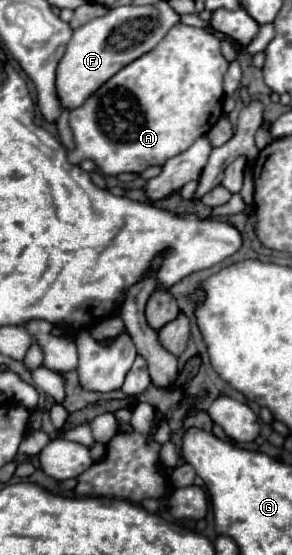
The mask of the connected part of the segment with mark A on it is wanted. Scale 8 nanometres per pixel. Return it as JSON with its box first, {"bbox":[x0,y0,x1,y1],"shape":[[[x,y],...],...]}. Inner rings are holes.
{"bbox":[69,24,227,176],"shape":[[[177,24],[165,38],[135,62],[127,64],[113,78],[109,78],[97,92],[93,92],[83,106],[69,112],[69,126],[73,132],[75,148],[71,158],[93,160],[103,174],[117,176],[123,172],[143,172],[149,166],[161,166],[165,160],[187,150],[201,134],[207,134],[209,128],[223,114],[223,74],[227,72],[227,60],[221,54],[221,42],[201,28]]]}

